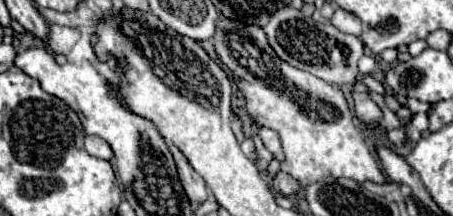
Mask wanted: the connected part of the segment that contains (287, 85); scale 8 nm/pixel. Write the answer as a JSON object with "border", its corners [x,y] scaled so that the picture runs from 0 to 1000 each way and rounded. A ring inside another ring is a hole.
{"border":[[[483,93],[475,241],[483,278],[514,324],[545,463],[550,537],[563,546],[572,583],[594,583],[616,611],[629,704],[629,750],[620,759],[625,796],[642,806],[669,861],[722,815],[850,852],[850,815],[815,704],[801,611],[784,583],[779,519],[744,398],[638,306],[598,231],[576,130],[536,120],[523,93]]]}

